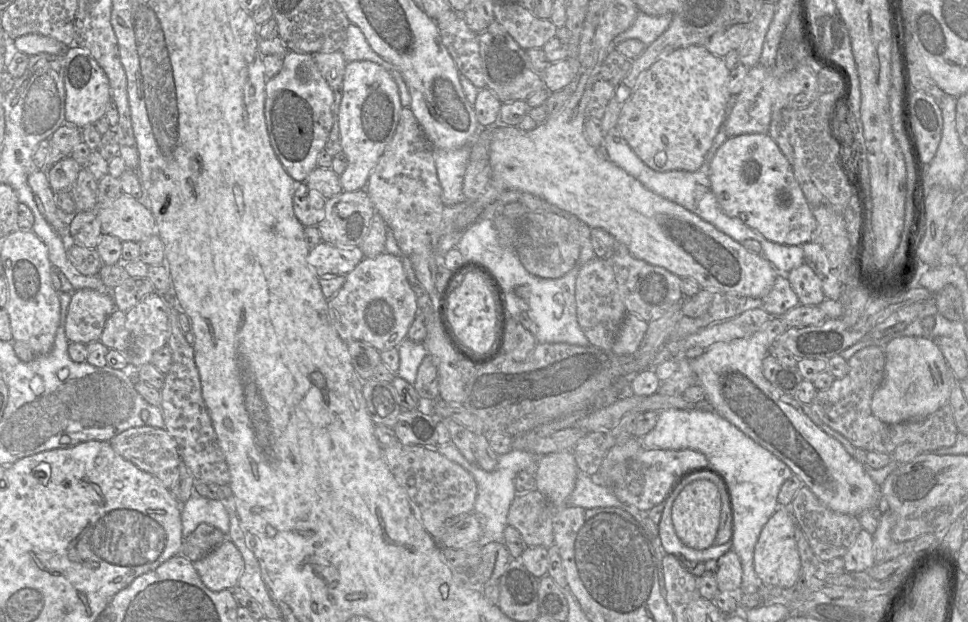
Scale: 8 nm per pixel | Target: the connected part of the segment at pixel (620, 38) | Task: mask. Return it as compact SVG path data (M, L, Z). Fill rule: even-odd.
M642 12L638 15L629 29L617 35L611 42L612 48L628 39L640 40L645 46L649 46L669 27L673 14L662 16L649 16Z

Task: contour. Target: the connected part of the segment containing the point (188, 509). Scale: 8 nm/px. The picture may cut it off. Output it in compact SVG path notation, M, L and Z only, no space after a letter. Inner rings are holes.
M194 490L192 495L185 503L181 504L181 522L182 522L182 536L186 539L200 523L208 523L219 529L228 538L229 532L229 516L226 509L220 500L202 497Z

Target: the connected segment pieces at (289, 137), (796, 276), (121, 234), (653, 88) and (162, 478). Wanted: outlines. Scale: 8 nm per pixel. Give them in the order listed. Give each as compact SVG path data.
M287 51L279 73L266 80L264 115L271 147L282 166L296 183L305 182L317 167L318 155L325 148L333 126L332 105L334 94L321 75L312 54Z
M805 262L792 269L787 274L787 278L798 297L799 304L818 306L826 299L822 290L821 280Z
M122 193L110 205L98 205L95 213L101 224L102 233L115 236L121 242L133 241L140 243L156 234L156 222L152 212L129 195Z
M689 45L663 55L640 75L634 91L621 109L616 127L633 152L652 170L696 171L702 166L724 122L730 97L727 89L729 72L723 58L712 54L703 45Z
M152 426L132 427L114 436L109 443L121 457L140 470L151 474L167 489L175 481L181 458L175 440L165 428Z

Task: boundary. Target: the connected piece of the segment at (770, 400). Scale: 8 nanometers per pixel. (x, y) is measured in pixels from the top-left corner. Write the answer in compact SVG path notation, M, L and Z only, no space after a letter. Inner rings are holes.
M771 317L750 337L715 343L694 359L666 360L656 366L654 372L663 382L678 370L691 369L706 393L702 407L721 415L784 462L831 510L858 516L882 503L880 486L872 480L868 468L852 457L839 441L817 427L803 412L796 397L773 386L762 373L763 359L770 353L773 342L787 329L781 317Z

